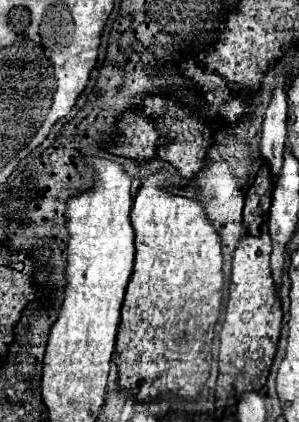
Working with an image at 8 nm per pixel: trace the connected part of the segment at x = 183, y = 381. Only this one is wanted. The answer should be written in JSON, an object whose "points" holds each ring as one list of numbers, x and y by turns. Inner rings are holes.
{"points":[[163,168,153,172,139,188,131,222,135,228,135,268,127,284,117,334,119,386,131,390,137,400,155,400,161,392,173,390,183,398,195,398,211,370,211,340,221,308,223,272,221,272,221,236,205,214,205,204,197,198,185,198,165,190,171,174]]}

